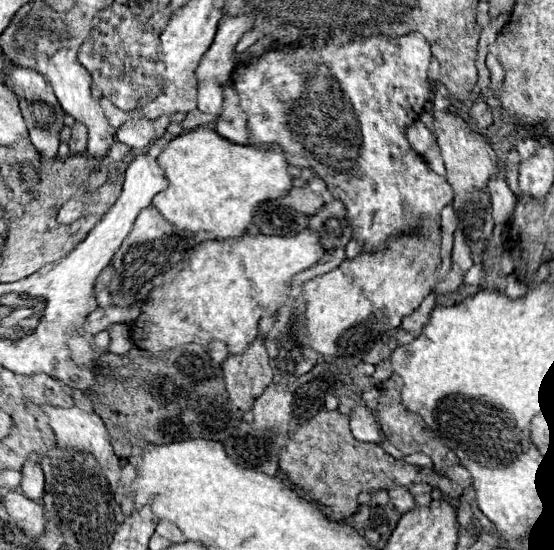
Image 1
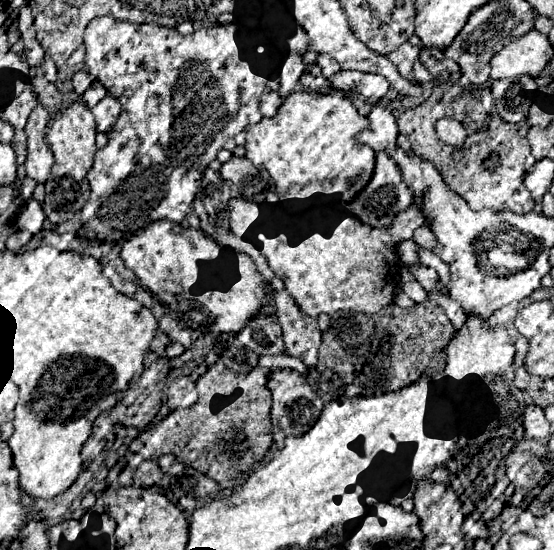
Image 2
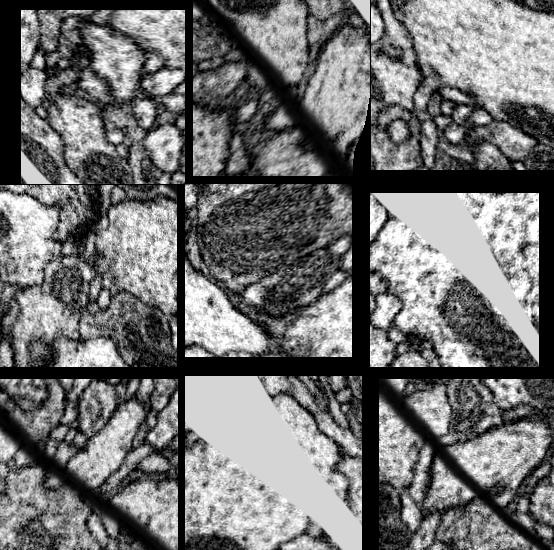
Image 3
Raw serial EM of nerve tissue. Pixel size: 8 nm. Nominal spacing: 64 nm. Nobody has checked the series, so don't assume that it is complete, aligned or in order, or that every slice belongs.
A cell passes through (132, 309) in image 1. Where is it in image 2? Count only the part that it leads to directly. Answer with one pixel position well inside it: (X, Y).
(429, 282)

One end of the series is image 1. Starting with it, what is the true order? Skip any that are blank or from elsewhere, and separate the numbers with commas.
1, 2, 3

